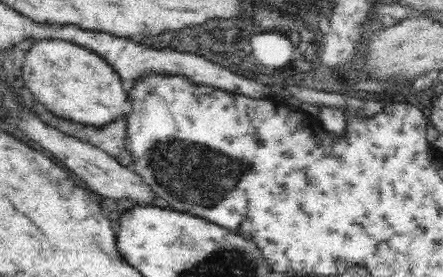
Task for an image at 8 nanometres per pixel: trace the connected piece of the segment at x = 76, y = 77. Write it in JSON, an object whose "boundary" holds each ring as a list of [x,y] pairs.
{"boundary":[[[47,40],[47,44],[35,43],[24,62],[25,88],[51,114],[91,127],[106,127],[123,114],[123,104],[127,104],[127,92],[123,88],[123,82],[119,74],[91,50],[67,42]]]}

